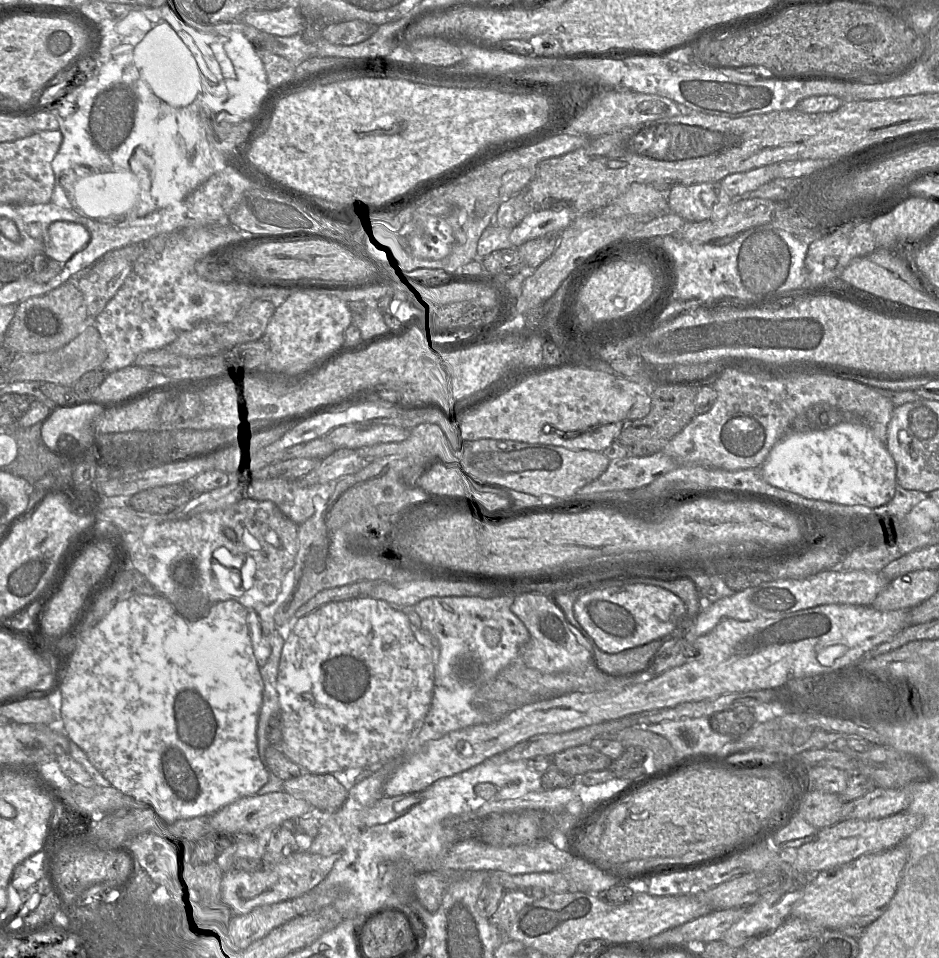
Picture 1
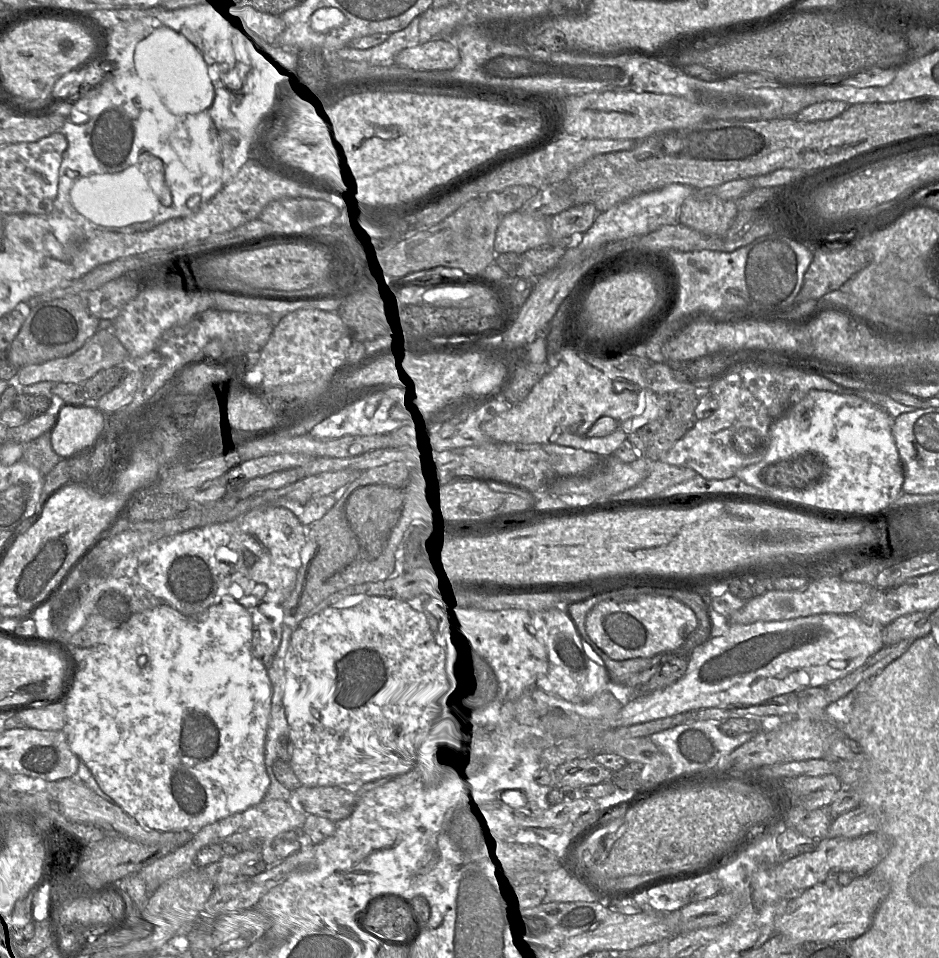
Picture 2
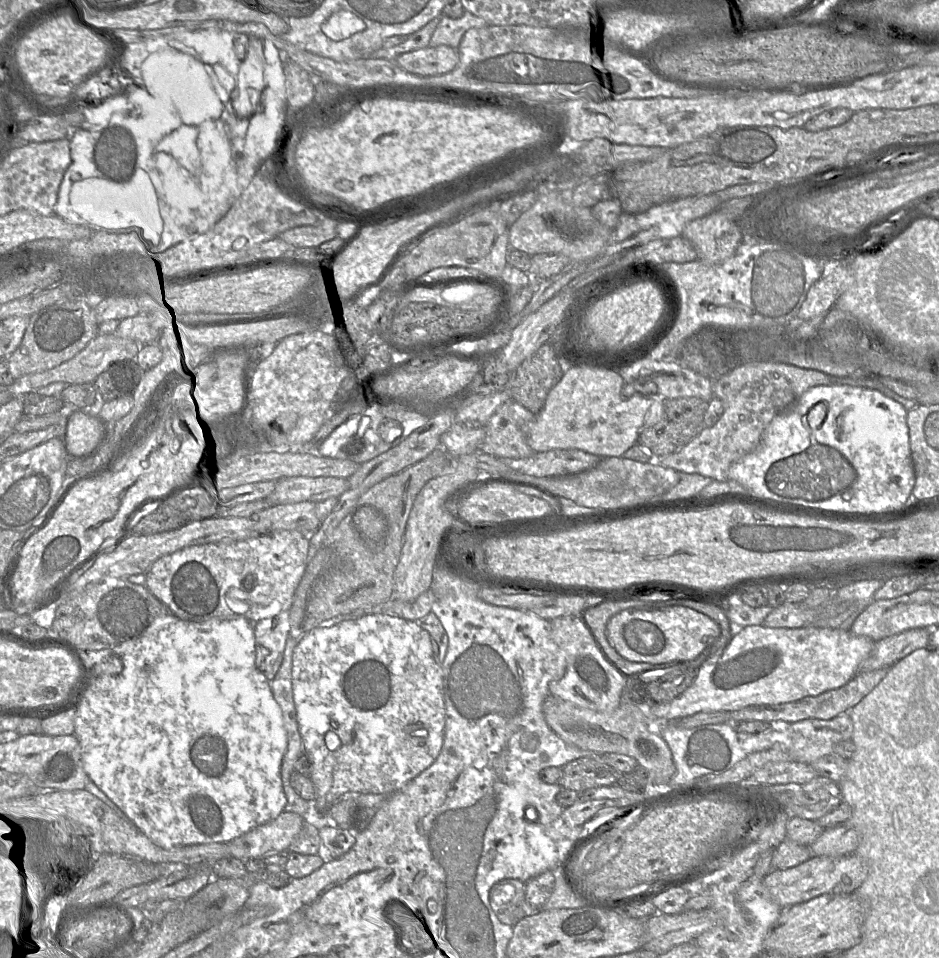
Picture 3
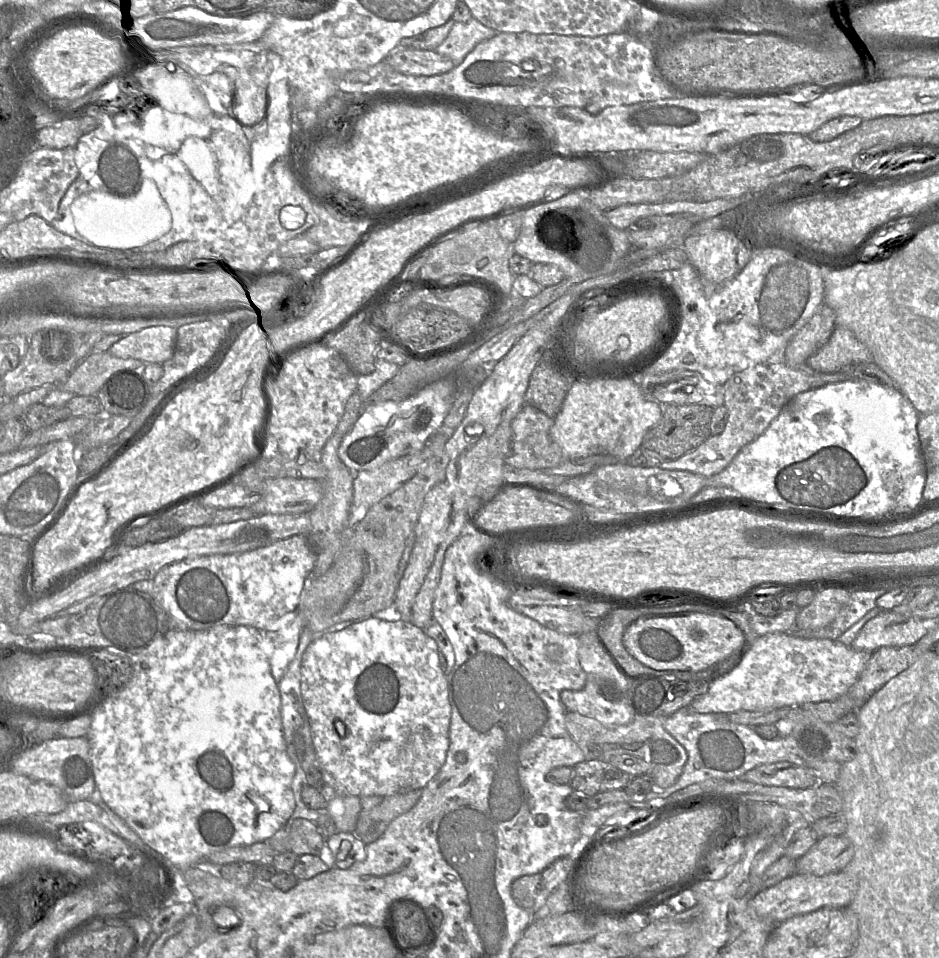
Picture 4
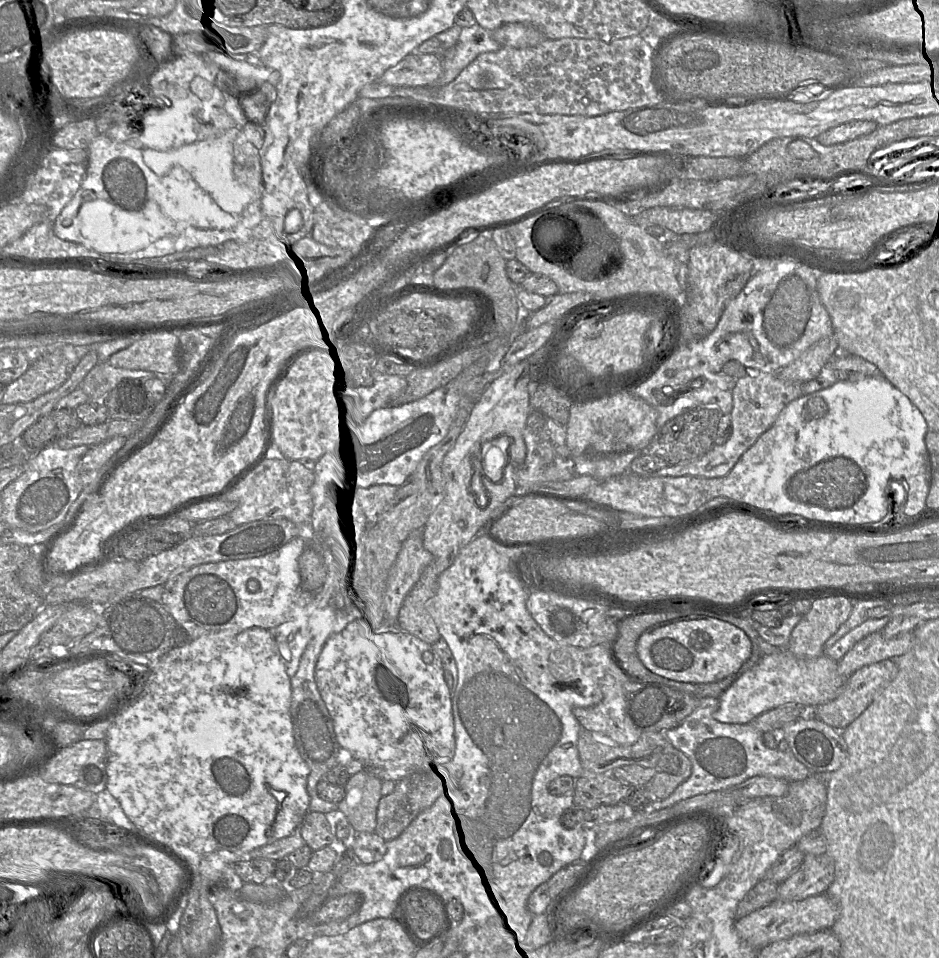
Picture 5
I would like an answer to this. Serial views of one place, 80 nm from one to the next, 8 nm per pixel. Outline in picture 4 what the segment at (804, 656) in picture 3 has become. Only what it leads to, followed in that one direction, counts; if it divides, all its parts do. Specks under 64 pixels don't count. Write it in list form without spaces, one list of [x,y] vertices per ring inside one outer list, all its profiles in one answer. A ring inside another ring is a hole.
[[[772,633],[757,637],[739,663],[728,673],[712,680],[707,690],[696,697],[689,708],[702,714],[734,713],[739,711],[772,711],[809,702],[832,701],[846,694],[863,671],[871,653],[846,646],[838,640],[813,638],[793,633]]]

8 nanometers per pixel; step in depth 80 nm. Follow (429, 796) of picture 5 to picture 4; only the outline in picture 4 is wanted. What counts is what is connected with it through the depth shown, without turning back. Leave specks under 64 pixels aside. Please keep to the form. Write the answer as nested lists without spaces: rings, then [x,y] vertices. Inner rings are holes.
[[[409,789],[392,795],[367,795],[361,798],[361,812],[354,833],[366,844],[379,839],[390,823],[409,811],[422,789]]]

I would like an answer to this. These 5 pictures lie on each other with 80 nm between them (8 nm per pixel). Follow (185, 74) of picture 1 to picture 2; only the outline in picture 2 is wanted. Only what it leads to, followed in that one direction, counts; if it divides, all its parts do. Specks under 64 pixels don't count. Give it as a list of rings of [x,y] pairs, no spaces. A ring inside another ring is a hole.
[[[165,26],[156,29],[148,38],[137,44],[134,62],[138,77],[153,88],[173,114],[197,114],[211,108],[215,98],[212,73],[218,74],[219,64],[213,62],[213,65],[208,65],[203,54],[182,34]]]

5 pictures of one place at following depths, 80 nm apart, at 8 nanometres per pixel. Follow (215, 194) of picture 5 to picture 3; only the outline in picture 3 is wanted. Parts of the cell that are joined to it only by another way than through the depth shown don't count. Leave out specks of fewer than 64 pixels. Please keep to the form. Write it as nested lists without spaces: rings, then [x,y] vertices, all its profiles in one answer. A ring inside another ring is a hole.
[[[182,124],[173,133],[165,136],[161,144],[155,145],[156,153],[170,153],[178,163],[202,179],[208,175],[198,146],[198,137],[201,129],[198,126]]]

